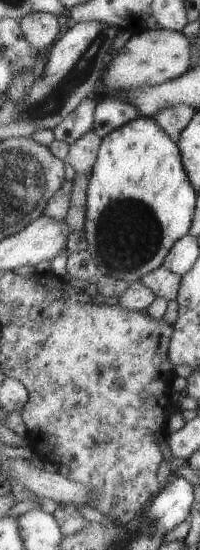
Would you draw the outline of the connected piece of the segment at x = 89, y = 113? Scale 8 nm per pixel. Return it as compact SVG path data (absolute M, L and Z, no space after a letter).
M93 97L82 101L74 113L71 113L56 129L53 129L56 140L62 140L71 146L80 137L84 137L92 127L95 127L96 107L98 103Z

